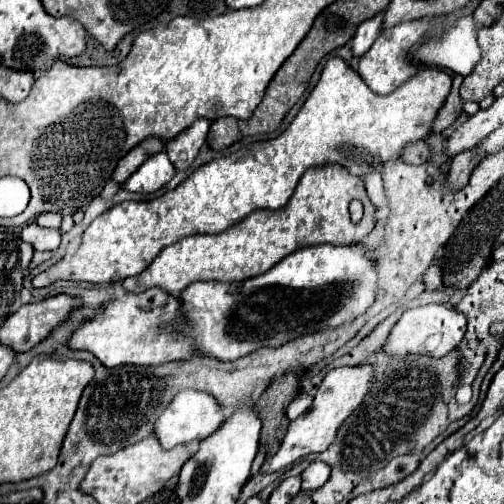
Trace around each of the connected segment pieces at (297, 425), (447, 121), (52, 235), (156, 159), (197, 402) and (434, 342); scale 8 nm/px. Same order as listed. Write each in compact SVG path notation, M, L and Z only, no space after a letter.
M370 363L356 365L356 367L338 367L338 369L328 371L322 385L318 387L318 393L314 395L314 403L312 403L310 411L306 411L298 419L290 421L288 431L286 431L284 439L280 441L278 451L264 459L258 473L274 473L274 471L284 469L286 465L296 463L300 457L324 451L334 441L334 435L336 435L338 427L344 423L346 415L350 415L350 411L354 411L354 407L358 407L362 403L366 391L370 389L370 383L372 383L372 365Z
M456 75L456 77L454 77L452 91L450 91L450 95L448 95L444 107L440 109L440 113L438 113L436 121L434 121L434 125L432 125L432 133L442 133L442 131L444 131L446 127L450 127L450 125L454 123L454 119L460 115L460 111L462 111L462 99L460 99L460 95L458 95L458 89L460 89L462 81L464 81L462 75Z
M28 223L28 225L24 225L20 237L22 237L26 243L30 243L36 251L58 249L58 245L60 245L60 231L58 231L58 229L40 227L38 223Z
M156 153L150 159L146 159L146 163L142 163L138 167L138 171L134 171L130 175L130 179L126 179L124 189L128 191L140 191L140 193L152 193L158 191L160 187L164 187L172 175L174 175L174 165L170 163L168 155Z
M186 389L186 391L180 391L178 395L174 395L174 399L168 403L168 407L160 413L160 417L154 423L154 435L162 449L172 449L172 447L184 445L192 439L200 441L202 437L212 435L222 425L222 419L224 419L222 407L216 405L216 401L212 399L210 393Z
M432 303L432 305L404 311L400 321L390 331L390 337L384 345L384 351L394 353L394 355L418 353L418 355L444 357L462 341L464 333L466 333L466 315L464 313L460 313L454 307L446 307L442 303Z

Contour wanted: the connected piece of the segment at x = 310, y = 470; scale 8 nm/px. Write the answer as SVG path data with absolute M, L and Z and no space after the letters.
M314 461L310 463L304 471L302 471L302 491L314 491L318 487L322 487L330 477L330 467L322 461Z

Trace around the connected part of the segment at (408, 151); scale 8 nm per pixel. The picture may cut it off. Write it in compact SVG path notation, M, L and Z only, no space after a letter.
M424 141L408 143L408 145L404 147L402 155L400 155L402 161L406 161L406 163L414 163L414 165L418 165L418 163L426 163L428 157L430 157L430 149L428 149L428 145L426 145Z

